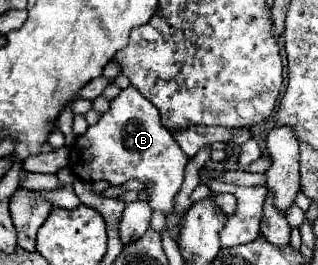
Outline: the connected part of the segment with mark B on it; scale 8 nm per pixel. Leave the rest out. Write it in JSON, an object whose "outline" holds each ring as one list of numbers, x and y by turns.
{"outline":[[128,86,122,90,118,98,112,100,112,106,102,118,86,130,86,134,78,136,76,142,70,148,70,170,84,182,98,182,106,180,110,186,120,186,132,178,138,178,148,184,146,192,149,195,149,205,153,211,161,212,165,217,174,209,174,196,178,194,184,178,184,166,188,164,188,158,184,160,184,152,180,150,178,142,172,138,172,134,162,126,158,108,146,100,134,86]]}

